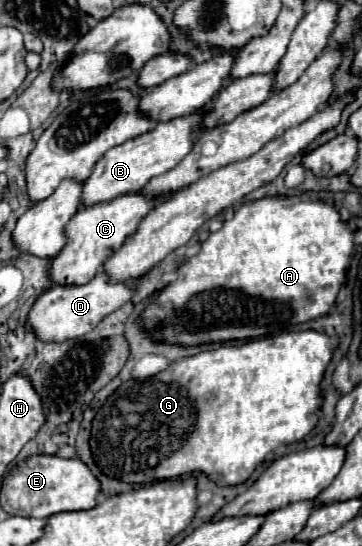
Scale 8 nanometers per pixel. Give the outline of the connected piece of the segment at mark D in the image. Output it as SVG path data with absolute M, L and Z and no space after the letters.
M99 271L85 285L53 285L45 291L29 311L27 327L33 329L41 341L67 341L81 337L97 327L97 323L109 313L125 305L137 289L137 281L109 281L109 275Z

